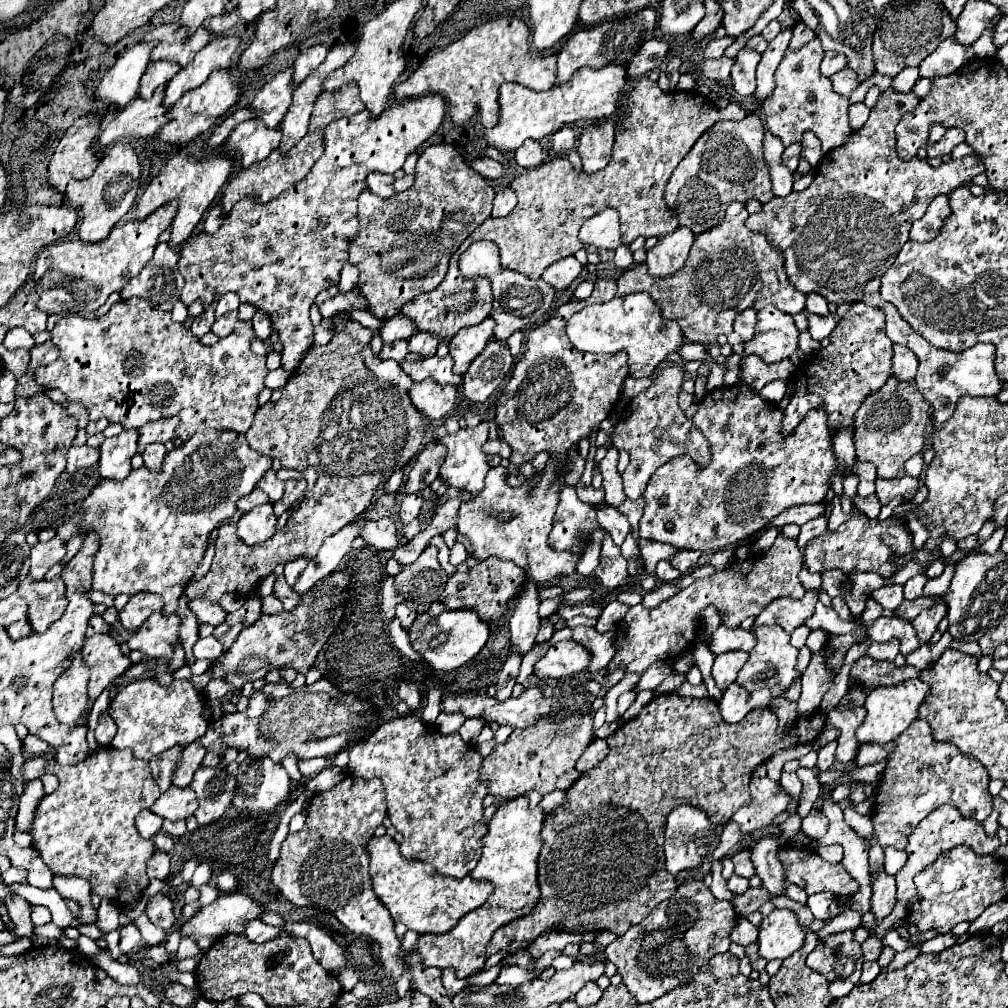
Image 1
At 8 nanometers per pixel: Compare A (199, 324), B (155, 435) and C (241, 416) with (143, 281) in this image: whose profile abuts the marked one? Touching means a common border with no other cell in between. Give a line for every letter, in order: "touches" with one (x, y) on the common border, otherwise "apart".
A: apart
B: apart
C: touches (147, 301)

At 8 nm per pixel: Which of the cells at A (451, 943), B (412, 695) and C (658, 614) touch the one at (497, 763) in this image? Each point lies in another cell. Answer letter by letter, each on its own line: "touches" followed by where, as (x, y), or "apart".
A: touches (513, 799)
B: apart
C: apart

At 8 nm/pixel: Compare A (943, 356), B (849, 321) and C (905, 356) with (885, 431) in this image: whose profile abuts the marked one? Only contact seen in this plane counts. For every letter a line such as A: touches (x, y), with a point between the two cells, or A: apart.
A: touches (925, 400)
B: touches (866, 397)
C: touches (901, 381)

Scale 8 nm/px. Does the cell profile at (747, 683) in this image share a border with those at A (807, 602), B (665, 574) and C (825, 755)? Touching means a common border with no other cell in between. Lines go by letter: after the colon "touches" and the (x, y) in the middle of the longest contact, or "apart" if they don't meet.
A: touches (775, 624)
B: apart
C: apart

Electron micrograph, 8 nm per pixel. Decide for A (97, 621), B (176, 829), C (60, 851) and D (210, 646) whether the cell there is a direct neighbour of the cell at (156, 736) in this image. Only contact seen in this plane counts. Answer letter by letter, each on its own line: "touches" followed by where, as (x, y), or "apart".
A: apart
B: apart
C: touches (131, 751)
D: apart

